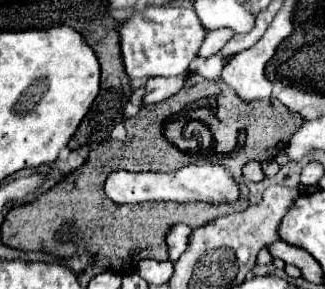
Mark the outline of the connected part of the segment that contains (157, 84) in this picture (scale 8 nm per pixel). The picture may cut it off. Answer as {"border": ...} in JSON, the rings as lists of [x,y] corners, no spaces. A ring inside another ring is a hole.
{"border":[[[178,75],[178,77],[152,77],[146,83],[146,93],[142,97],[142,105],[152,105],[152,103],[160,103],[166,101],[168,97],[176,95],[180,91],[180,87],[184,85],[188,75]]]}

